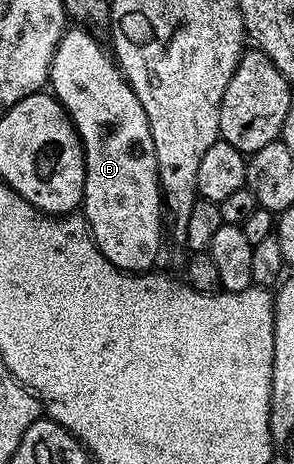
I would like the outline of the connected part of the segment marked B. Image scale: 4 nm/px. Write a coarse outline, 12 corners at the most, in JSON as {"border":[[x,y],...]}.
{"border":[[70,27],[48,87],[85,147],[83,215],[119,270],[154,267],[163,193],[143,102]]}

